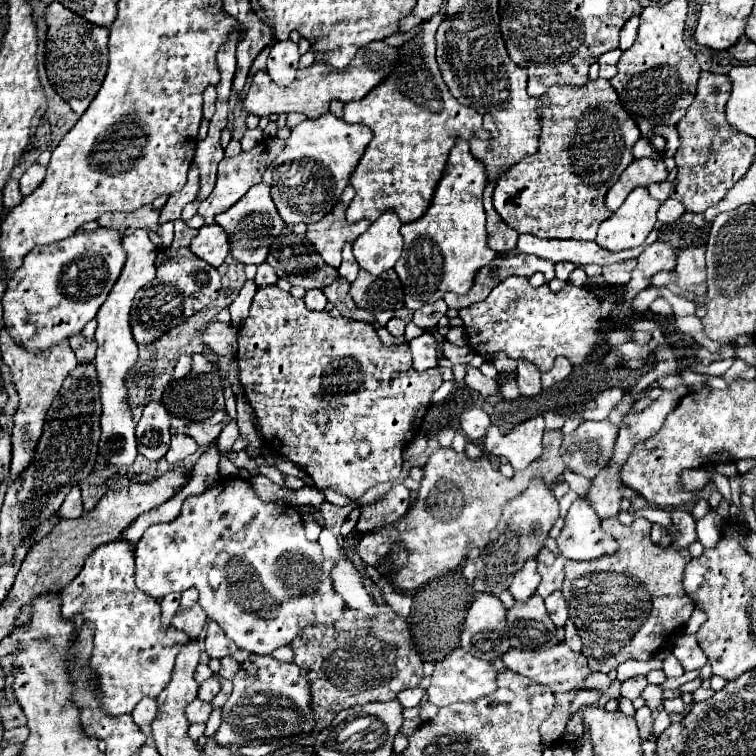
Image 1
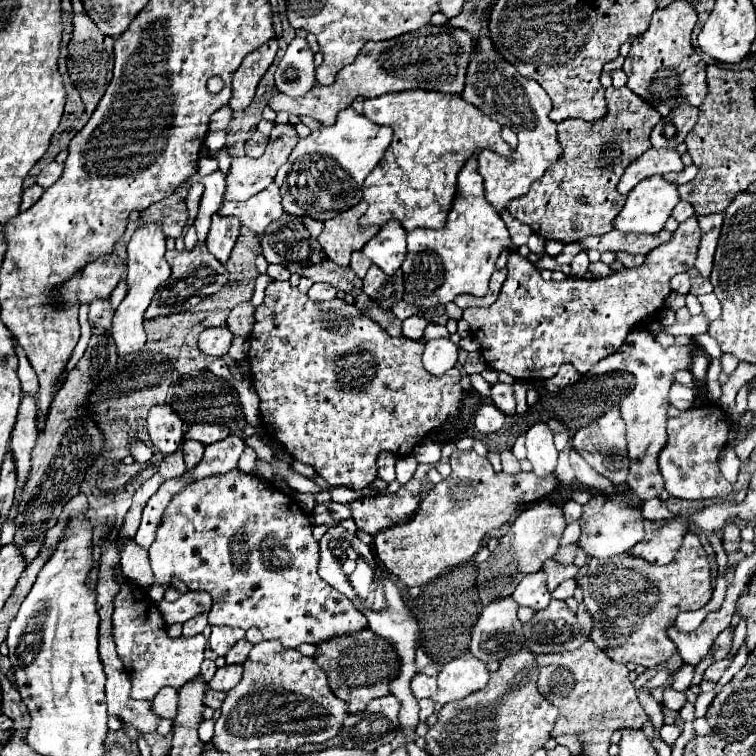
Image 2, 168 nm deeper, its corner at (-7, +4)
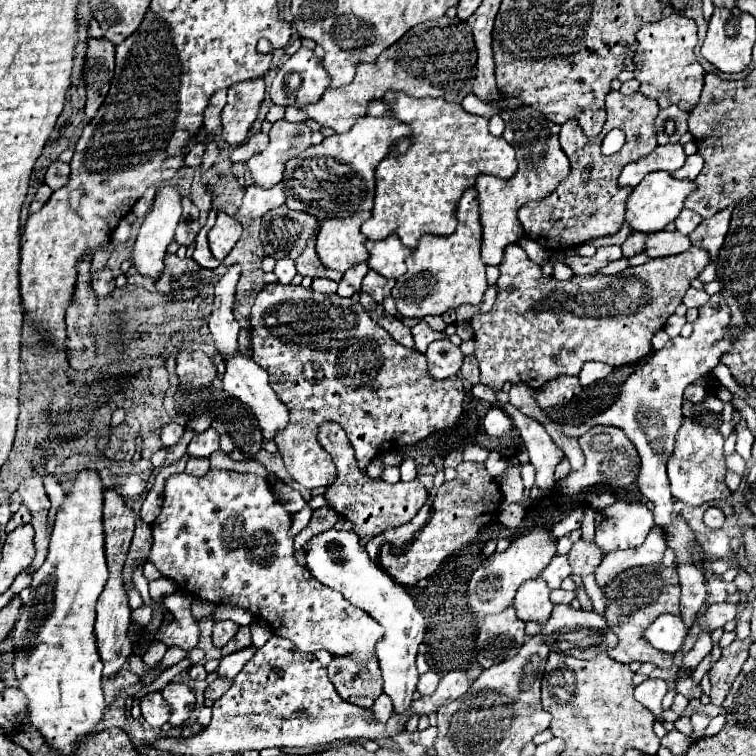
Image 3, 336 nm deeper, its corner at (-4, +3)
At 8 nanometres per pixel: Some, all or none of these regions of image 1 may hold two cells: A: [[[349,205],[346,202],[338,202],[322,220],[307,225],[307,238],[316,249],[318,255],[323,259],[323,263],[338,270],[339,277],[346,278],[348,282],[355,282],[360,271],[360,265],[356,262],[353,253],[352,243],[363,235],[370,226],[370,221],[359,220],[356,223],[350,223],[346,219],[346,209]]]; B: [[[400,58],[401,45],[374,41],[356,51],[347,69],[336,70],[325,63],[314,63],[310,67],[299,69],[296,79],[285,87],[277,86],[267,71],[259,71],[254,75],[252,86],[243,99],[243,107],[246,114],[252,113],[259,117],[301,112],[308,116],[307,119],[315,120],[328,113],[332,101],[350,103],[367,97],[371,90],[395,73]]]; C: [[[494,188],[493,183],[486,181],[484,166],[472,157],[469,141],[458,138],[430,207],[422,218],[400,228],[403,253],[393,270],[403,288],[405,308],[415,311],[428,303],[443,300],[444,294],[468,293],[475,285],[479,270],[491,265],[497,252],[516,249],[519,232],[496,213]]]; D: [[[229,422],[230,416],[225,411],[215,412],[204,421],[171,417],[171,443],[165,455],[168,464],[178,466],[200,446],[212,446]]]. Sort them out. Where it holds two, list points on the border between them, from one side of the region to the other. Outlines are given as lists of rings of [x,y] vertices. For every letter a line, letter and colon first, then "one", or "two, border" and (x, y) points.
A: two, border (351, 244), (348, 242), (341, 250), (338, 268)
B: one
C: two, border (487, 183), (482, 192), (482, 206), (486, 217), (487, 243), (496, 252)
D: two, border (171, 435), (184, 433), (199, 446)

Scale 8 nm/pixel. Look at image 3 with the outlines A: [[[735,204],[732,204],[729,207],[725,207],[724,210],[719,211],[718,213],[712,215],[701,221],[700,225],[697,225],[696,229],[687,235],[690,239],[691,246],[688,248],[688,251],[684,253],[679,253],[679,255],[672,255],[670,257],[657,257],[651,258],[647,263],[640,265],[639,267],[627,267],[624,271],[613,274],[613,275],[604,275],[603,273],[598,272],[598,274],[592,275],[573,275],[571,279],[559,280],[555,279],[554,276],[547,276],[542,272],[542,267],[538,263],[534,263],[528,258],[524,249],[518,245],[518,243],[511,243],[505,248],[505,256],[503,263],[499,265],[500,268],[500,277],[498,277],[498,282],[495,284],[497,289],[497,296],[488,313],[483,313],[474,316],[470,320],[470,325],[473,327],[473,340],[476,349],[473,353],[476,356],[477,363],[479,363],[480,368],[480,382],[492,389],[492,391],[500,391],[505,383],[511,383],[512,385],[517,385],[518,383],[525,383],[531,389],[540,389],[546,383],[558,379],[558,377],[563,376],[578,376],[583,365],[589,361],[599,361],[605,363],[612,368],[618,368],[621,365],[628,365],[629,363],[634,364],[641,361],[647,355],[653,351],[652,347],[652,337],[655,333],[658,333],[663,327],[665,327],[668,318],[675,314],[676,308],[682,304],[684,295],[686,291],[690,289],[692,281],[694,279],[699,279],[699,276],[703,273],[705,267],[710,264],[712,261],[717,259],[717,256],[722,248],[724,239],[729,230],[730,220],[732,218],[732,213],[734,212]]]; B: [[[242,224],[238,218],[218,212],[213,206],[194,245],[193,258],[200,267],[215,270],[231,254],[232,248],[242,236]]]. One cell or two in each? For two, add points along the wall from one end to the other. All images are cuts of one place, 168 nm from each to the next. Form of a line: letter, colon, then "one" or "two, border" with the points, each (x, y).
A: two, border (691, 246), (699, 245), (708, 253), (712, 260)
B: two, border (219, 212), (215, 216), (214, 224), (207, 232), (206, 237), (211, 253), (221, 261)

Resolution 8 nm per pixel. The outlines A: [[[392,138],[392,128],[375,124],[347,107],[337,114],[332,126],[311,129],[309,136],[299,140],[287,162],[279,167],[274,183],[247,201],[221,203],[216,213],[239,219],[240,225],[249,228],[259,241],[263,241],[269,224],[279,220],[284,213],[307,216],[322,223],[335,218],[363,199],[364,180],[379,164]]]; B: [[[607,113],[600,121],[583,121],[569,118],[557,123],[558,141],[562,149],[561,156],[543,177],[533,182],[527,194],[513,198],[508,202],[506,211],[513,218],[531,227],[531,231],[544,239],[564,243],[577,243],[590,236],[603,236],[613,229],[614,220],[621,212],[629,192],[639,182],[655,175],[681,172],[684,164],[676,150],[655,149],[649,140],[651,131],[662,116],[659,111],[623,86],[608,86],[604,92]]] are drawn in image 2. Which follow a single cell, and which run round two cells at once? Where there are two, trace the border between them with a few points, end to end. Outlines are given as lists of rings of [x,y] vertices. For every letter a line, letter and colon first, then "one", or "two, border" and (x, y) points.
A: two, border (274, 183), (278, 185), (281, 206), (284, 212)
B: two, border (650, 147), (624, 170), (616, 183), (616, 189), (625, 197)

